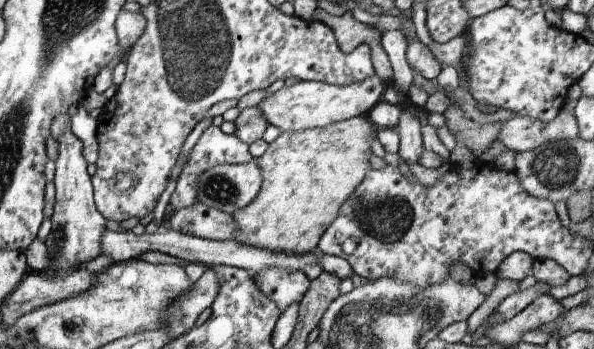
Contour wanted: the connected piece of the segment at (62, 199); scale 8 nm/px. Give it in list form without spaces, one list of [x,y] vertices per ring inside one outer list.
[[[66,131],[58,139],[59,156],[54,161],[56,170],[53,184],[56,188],[56,203],[51,219],[52,227],[45,244],[51,264],[43,268],[42,273],[47,278],[65,278],[73,274],[79,266],[99,258],[103,255],[103,230],[105,217],[98,210],[97,203],[93,202],[91,179],[87,174],[87,160],[83,156],[83,141],[77,138],[73,131]]]

